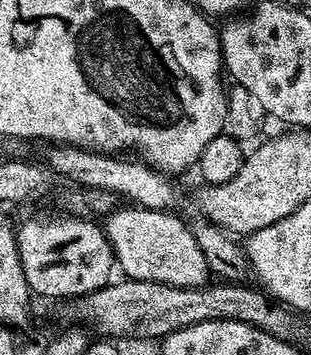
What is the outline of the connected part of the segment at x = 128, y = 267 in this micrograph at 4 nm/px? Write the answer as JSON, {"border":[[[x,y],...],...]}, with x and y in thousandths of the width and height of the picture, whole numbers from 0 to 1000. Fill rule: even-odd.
{"border":[[[373,586],[334,617],[341,673],[367,704],[367,735],[383,763],[395,761],[408,786],[434,794],[498,794],[543,806],[656,806],[678,792],[682,775],[669,732],[656,732],[656,710],[643,710],[643,687],[630,687],[630,665],[608,634],[595,637],[559,597],[527,592],[463,592],[453,586]]]}

